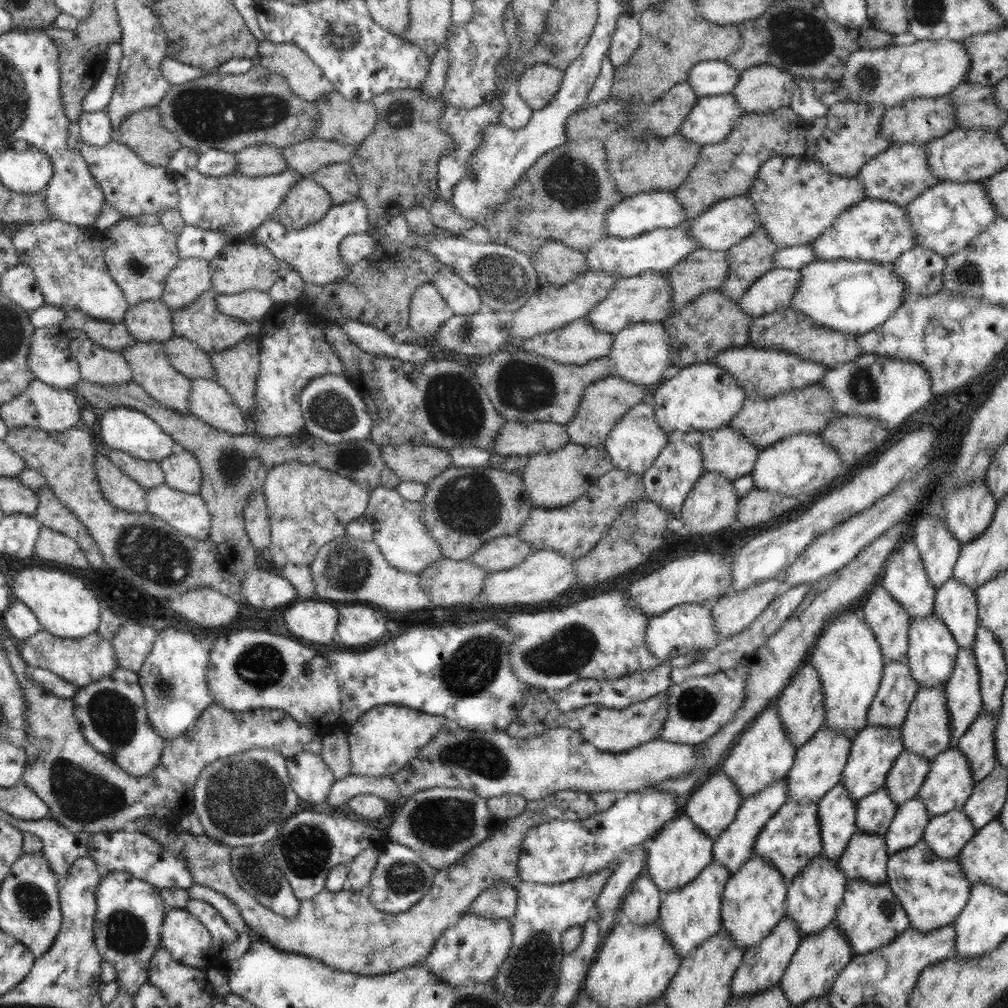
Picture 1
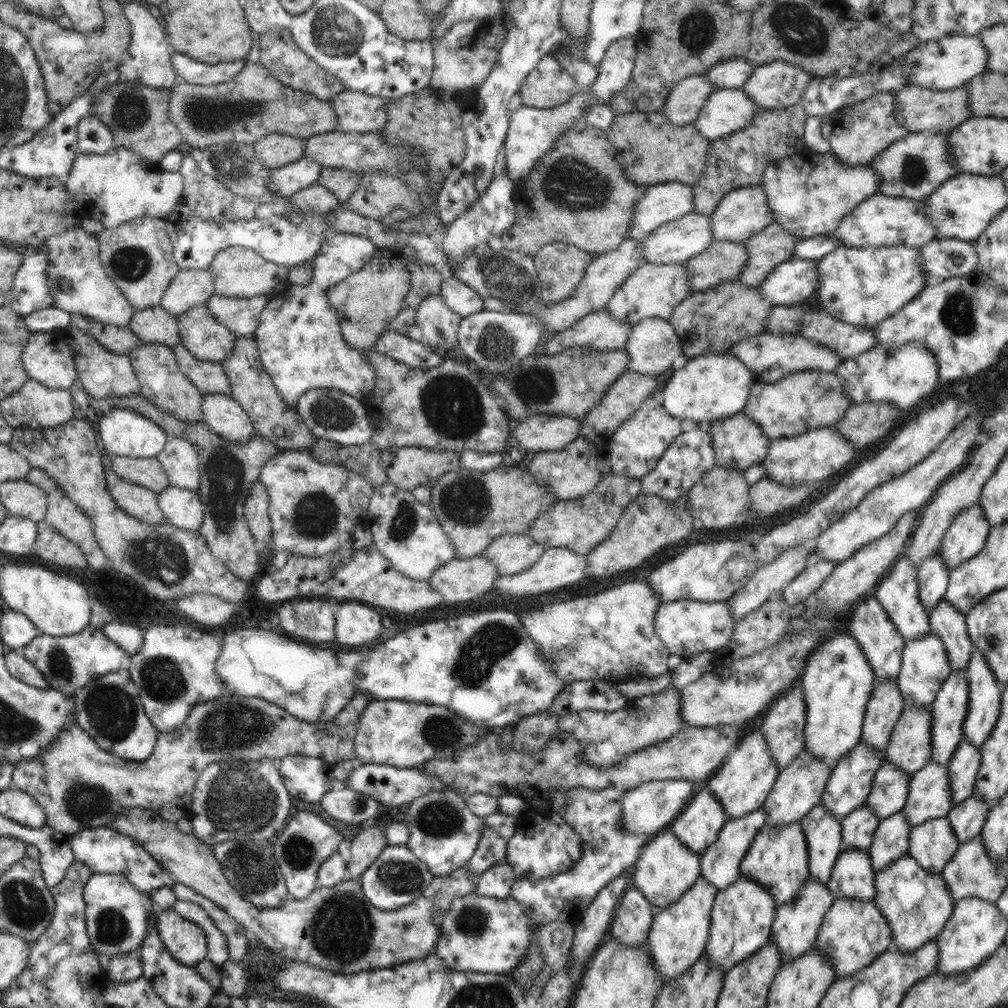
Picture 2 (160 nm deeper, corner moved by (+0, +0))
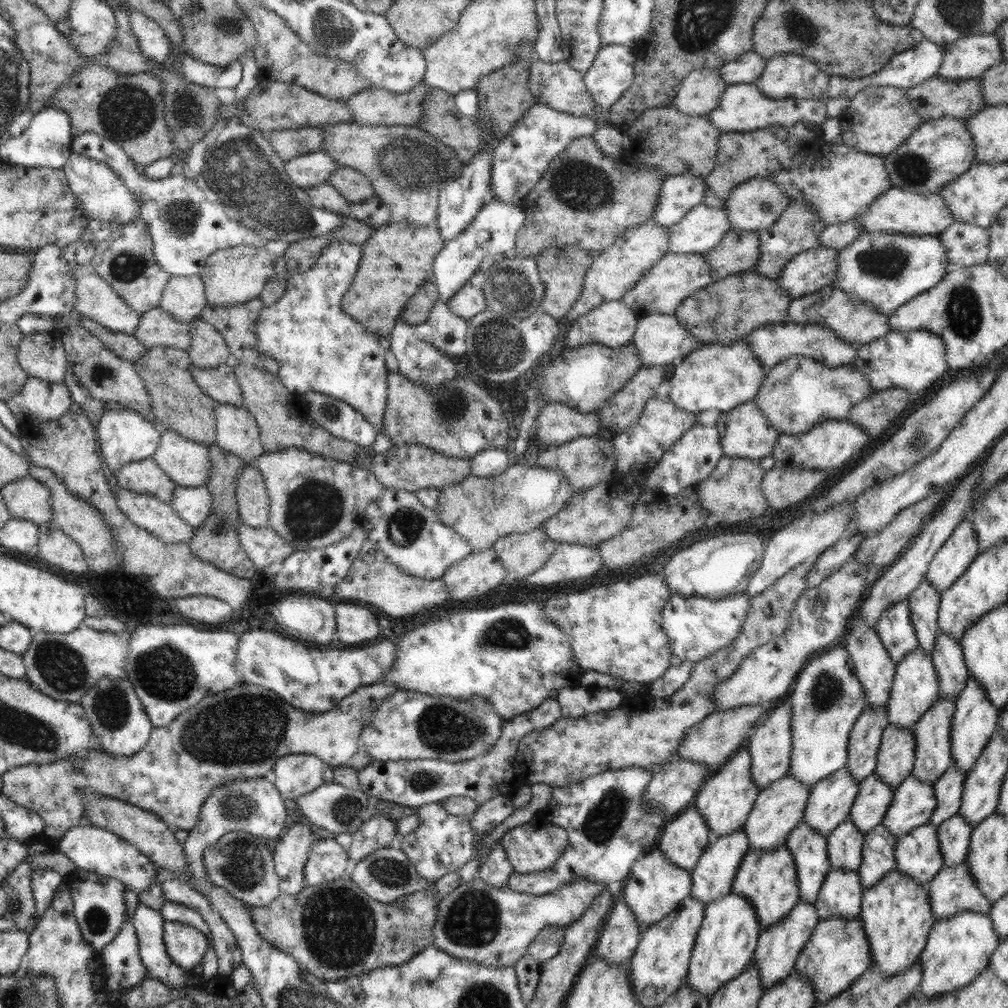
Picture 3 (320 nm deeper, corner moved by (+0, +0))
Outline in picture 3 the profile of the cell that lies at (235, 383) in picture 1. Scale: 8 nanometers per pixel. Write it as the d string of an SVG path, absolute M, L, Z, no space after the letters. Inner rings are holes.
M236 364L234 369L242 396L243 407L255 418L260 440L266 453L284 449L302 449L324 458L356 465L359 456L357 444L334 436L325 428L318 426L309 416L309 404L302 394L291 393L276 373L263 370L260 366Z

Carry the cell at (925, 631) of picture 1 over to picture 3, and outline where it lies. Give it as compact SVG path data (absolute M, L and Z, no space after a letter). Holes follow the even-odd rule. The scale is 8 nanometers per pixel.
M916 648L896 663L893 686L887 703L888 723L902 729L913 728L921 716L936 703L940 694L938 674L931 652Z

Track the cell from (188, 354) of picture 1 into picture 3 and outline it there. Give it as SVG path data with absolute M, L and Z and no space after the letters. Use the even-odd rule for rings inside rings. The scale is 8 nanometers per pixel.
M219 365L216 367L191 368L196 384L212 400L222 404L243 406L243 396L234 372L234 365Z

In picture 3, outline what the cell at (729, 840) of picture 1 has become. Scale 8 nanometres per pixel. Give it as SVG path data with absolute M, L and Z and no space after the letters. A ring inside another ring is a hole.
M743 827L732 834L713 837L712 842L704 849L696 866L690 872L692 877L690 895L707 905L730 893L734 877L748 851L748 837L745 835Z

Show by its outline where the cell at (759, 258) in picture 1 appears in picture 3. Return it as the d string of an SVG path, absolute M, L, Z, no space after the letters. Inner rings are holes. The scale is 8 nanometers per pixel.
M792 199L788 208L770 228L759 230L758 240L760 240L760 259L754 266L754 272L771 279L778 279L785 264L796 254L801 254L818 247L818 236L824 230L824 222L812 212L810 206L806 206L804 199Z

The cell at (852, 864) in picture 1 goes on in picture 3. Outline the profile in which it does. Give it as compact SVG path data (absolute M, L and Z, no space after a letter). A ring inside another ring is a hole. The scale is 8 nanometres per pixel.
M831 868L813 902L817 915L820 919L833 916L857 918L861 911L863 890L857 870Z

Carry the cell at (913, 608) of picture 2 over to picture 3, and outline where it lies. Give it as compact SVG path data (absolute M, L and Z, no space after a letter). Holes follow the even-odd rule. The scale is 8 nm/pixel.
M909 599L891 604L876 623L875 631L890 659L898 663L919 647L918 637L910 622Z

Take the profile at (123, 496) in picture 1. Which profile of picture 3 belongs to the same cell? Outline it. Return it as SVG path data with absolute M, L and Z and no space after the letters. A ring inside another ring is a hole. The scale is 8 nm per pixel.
M118 486L116 496L119 509L136 526L144 528L162 542L189 544L194 536L195 528L186 524L169 503L154 495Z

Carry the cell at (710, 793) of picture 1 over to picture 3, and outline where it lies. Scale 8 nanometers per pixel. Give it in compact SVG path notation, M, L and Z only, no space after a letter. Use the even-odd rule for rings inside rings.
M696 806L687 808L686 812L678 817L669 819L662 828L655 847L659 848L663 855L674 865L691 872L696 866L704 849L712 842L713 835L705 821L705 818L696 811Z

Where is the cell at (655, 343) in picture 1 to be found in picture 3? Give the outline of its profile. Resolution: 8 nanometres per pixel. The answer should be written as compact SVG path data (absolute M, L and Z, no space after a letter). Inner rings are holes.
M651 315L639 320L632 343L639 350L643 366L664 366L665 364L676 364L682 360L699 342L674 318L674 315Z

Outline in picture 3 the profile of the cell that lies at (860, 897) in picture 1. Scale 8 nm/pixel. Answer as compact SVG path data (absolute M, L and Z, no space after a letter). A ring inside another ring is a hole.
M824 918L816 924L810 941L804 944L795 962L795 972L807 978L813 986L815 1004L824 1004L848 988L864 971L872 967L873 958L869 950L868 936L857 918Z

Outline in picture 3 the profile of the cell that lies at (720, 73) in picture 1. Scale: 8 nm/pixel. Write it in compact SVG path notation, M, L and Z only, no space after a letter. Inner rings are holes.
M748 51L728 61L720 69L719 73L726 84L754 83L761 77L767 61L756 52Z

